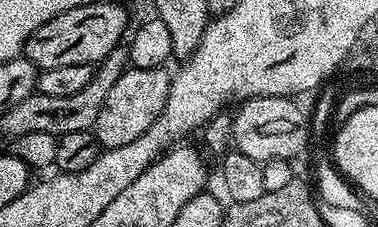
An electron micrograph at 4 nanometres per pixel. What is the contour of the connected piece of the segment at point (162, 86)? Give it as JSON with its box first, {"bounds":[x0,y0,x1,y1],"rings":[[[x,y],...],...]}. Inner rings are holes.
{"bounds":[94,67,172,149],"rings":[[[128,67],[113,83],[109,90],[109,96],[101,106],[101,115],[97,115],[97,123],[94,127],[95,138],[103,149],[113,147],[125,147],[125,143],[133,143],[133,139],[141,139],[153,123],[157,123],[157,115],[167,102],[172,74],[166,68],[162,69],[137,69]]]}

